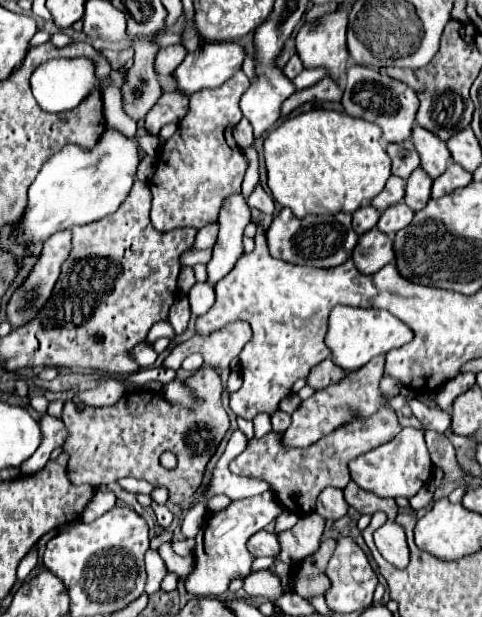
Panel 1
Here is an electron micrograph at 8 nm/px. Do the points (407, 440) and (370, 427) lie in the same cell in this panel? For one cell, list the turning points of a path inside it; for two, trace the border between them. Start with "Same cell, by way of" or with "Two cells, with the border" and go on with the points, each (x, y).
Two cells, with the border (351, 480), (348, 463), (352, 459), (380, 447), (380, 445), (385, 445), (394, 437), (397, 437), (403, 428)

